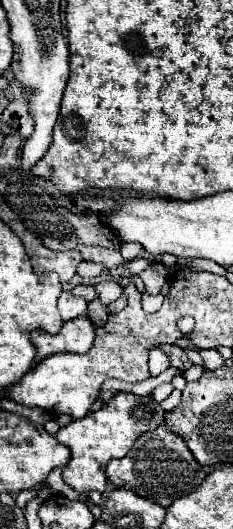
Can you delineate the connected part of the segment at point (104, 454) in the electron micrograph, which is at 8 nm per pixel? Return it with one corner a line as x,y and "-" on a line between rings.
120,391
116,393
102,409
94,411
94,413
88,413
84,419
80,421
70,421
68,425
60,427
56,439
60,443
64,443
70,451
72,451
72,457
68,461
68,465
64,467
64,483
70,485
72,489
76,489
78,493
90,493
90,491
104,491
106,489
106,465
110,459
114,457
126,457
126,453
130,451
132,443
146,431
154,431
162,421
164,421
164,409
160,407
160,403
156,403
152,397
140,397
140,395
134,395
134,393
126,393
126,391

